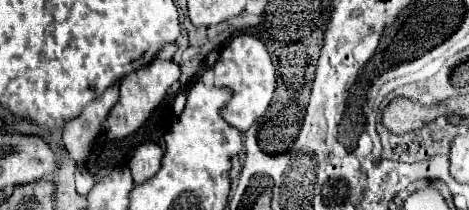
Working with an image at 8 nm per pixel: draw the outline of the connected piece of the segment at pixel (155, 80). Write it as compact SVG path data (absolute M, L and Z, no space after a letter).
M156 59L150 65L146 65L144 69L124 77L124 81L120 85L120 99L118 99L116 107L112 109L112 113L108 115L108 121L104 123L106 135L110 139L124 139L126 135L140 129L142 123L148 119L148 115L154 111L154 107L164 99L166 89L172 83L176 83L178 77L180 77L180 67L172 61L162 61L162 59Z

